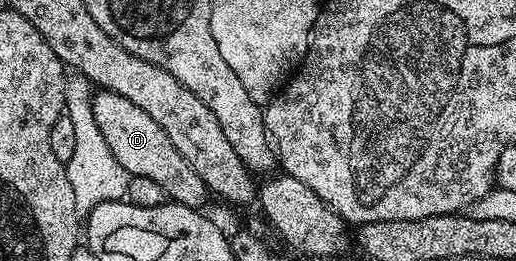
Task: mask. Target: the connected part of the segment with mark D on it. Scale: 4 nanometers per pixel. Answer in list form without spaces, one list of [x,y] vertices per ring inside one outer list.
[[[98,89],[92,95],[91,105],[93,119],[103,140],[107,140],[107,146],[111,148],[115,160],[123,164],[130,176],[147,176],[156,180],[162,186],[166,199],[181,206],[189,206],[192,210],[204,207],[204,202],[211,198],[211,191],[205,186],[199,172],[195,172],[195,168],[191,168],[191,164],[179,154],[179,148],[175,148],[171,136],[151,116],[147,116],[143,108],[131,104],[131,100],[115,92],[103,89]]]

